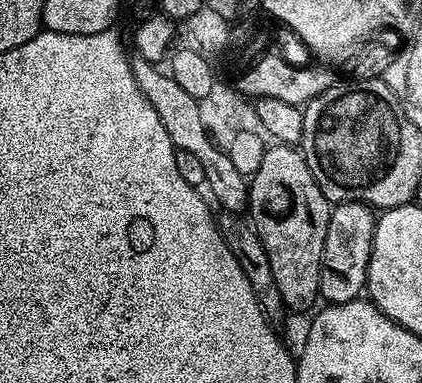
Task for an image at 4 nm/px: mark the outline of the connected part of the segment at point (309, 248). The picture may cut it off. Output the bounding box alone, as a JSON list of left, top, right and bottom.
[247,145,333,312]

